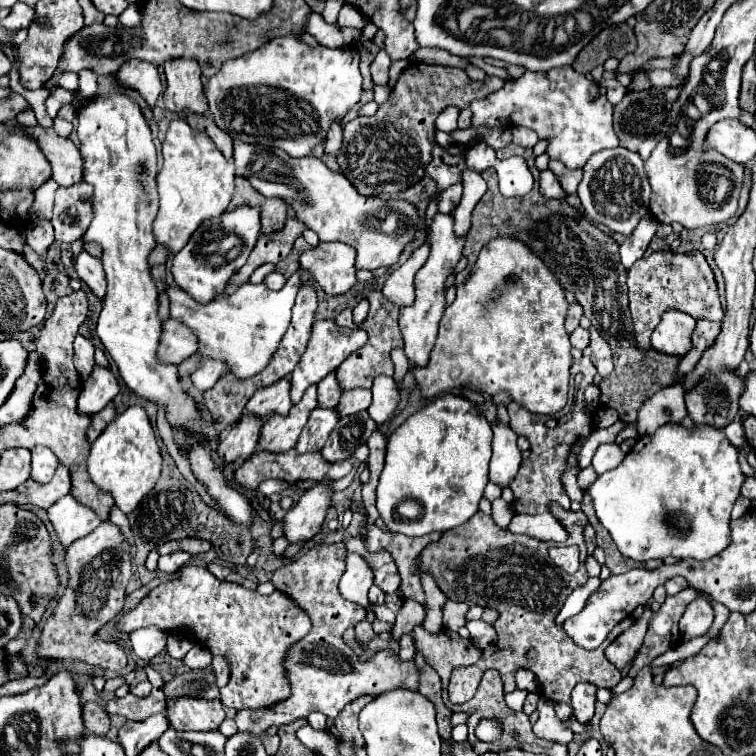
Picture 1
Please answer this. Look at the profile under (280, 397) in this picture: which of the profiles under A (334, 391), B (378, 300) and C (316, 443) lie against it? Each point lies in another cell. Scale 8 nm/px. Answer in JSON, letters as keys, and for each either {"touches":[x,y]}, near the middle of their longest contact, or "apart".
{"A":"apart","B":"apart","C":"apart"}

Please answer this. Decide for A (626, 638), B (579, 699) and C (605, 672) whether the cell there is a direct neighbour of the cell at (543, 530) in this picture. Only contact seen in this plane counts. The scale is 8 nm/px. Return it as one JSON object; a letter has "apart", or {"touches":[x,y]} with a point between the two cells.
{"A":"apart","B":"apart","C":{"touches":[529,535]}}

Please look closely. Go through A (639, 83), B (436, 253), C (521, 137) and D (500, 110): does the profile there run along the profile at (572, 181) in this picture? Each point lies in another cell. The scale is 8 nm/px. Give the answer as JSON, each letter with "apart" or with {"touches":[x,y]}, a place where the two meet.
{"A":"apart","B":"apart","C":"apart","D":{"touches":[565,164]}}

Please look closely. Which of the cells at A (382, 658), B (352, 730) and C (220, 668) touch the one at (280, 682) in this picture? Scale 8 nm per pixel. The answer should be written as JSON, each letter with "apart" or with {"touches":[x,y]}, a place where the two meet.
{"A":{"touches":[286,651]},"B":"apart","C":{"touches":[228,668]}}

